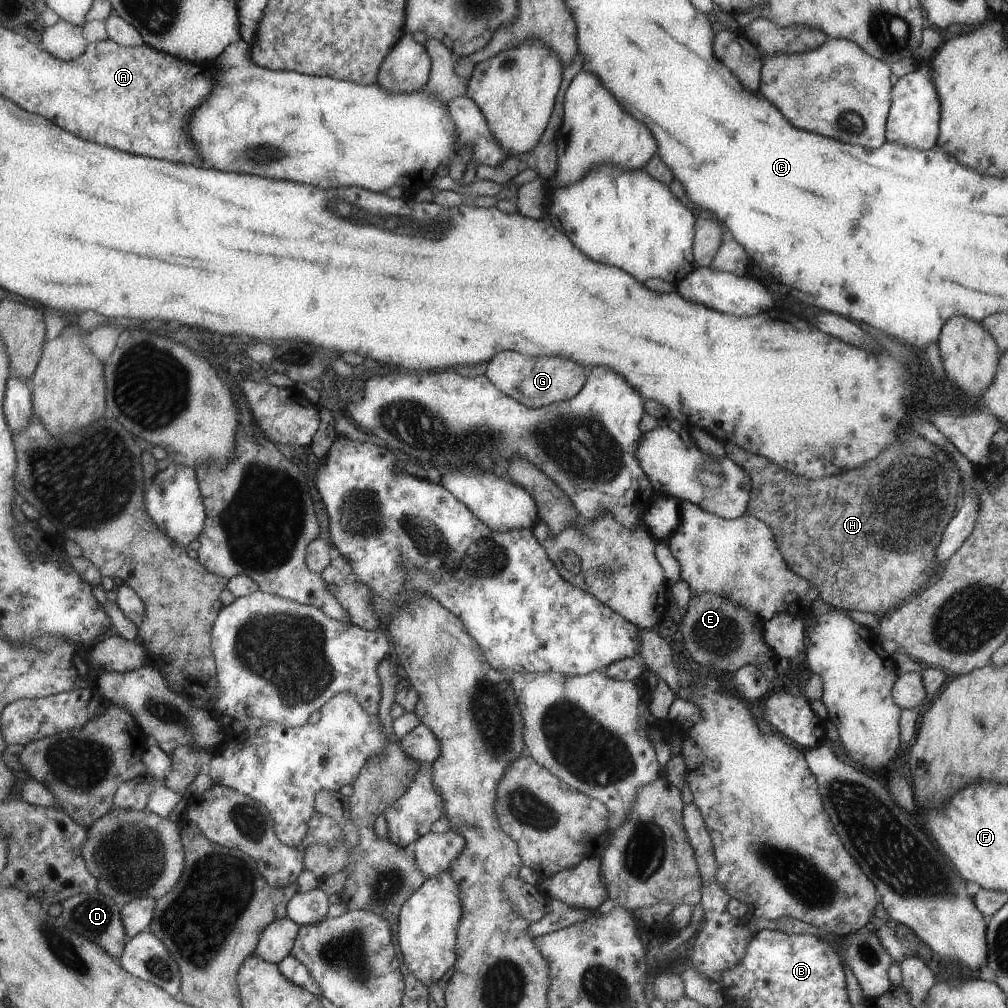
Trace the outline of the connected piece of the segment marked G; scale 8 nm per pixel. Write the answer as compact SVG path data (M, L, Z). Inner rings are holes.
M499 352L485 365L484 375L501 392L531 409L572 398L581 390L587 378L585 368L581 368L577 362L571 362L569 358L555 358L555 356L543 356L533 360L517 352Z

